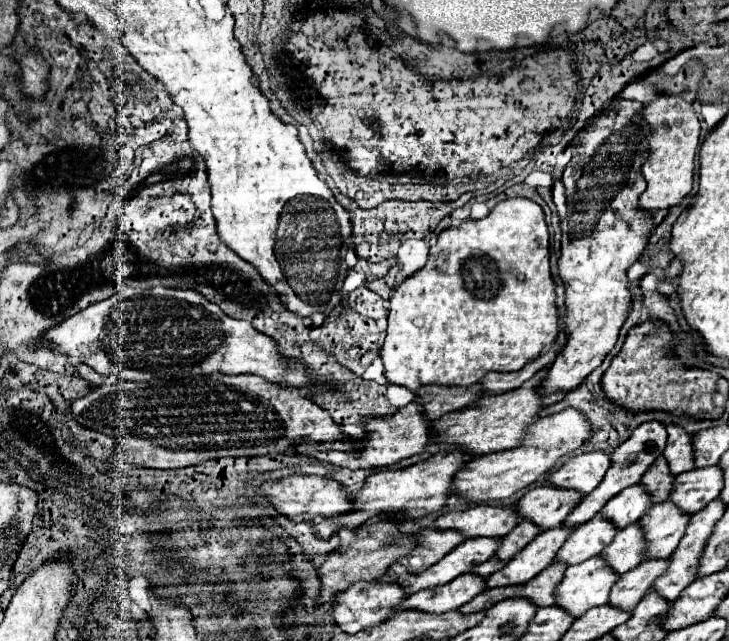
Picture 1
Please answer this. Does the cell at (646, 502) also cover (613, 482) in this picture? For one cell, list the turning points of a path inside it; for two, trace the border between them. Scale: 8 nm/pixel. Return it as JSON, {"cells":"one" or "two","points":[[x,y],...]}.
{"cells":"two","points":[[599,513],[601,508],[613,496],[620,494],[625,488],[639,483]]}

